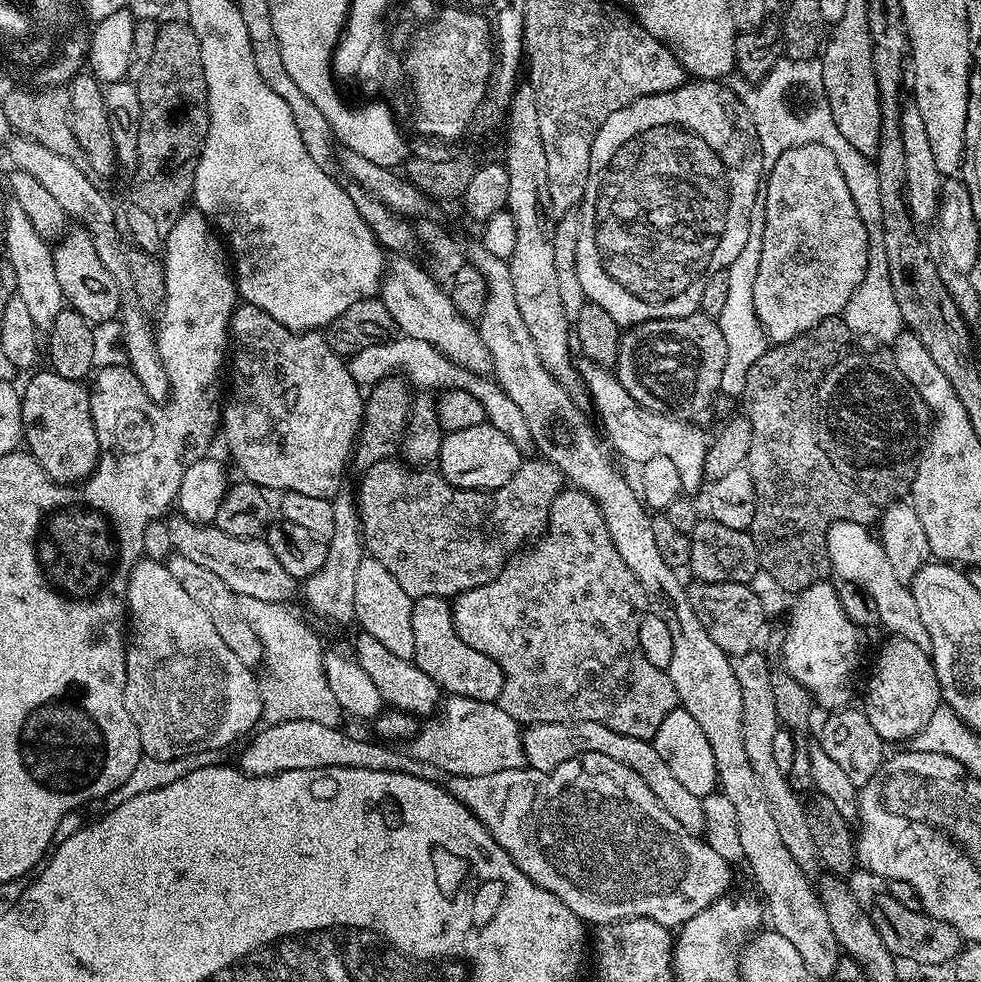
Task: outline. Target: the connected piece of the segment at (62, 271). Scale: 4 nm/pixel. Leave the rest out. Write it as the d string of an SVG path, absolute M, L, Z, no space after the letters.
M83 226L69 227L55 247L52 248L52 257L54 258L54 274L58 277L58 286L62 286L62 294L67 307L73 308L78 314L82 314L82 318L86 318L88 323L93 326L107 320L117 319L121 315L121 281L116 280L114 274L110 274L110 270L106 270L106 266L102 264L102 258L98 258L98 250L94 250L92 235L89 234L87 228Z

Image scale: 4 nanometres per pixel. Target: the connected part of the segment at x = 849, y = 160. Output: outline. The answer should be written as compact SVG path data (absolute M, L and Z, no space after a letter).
M782 58L775 64L774 70L768 72L758 83L750 81L745 77L735 77L730 84L736 96L742 101L752 115L752 121L758 132L759 148L763 152L763 166L765 171L773 168L774 163L786 152L800 145L820 145L825 146L834 154L837 159L839 169L843 174L846 184L850 189L853 198L858 198L860 204L870 200L870 192L874 190L874 184L878 179L875 163L855 149L853 145L839 131L835 125L833 110L830 109L829 99L826 98L825 83L822 81L821 66L817 61L810 58Z

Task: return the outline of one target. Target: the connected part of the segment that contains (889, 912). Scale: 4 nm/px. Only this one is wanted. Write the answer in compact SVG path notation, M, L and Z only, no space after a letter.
M881 894L870 904L872 921L882 934L882 942L891 950L893 956L901 961L913 960L916 964L944 964L947 960L955 961L960 955L962 938L950 922L942 922L919 907L904 904L898 898Z

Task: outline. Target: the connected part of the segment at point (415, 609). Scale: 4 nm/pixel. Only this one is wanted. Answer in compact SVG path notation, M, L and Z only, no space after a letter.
M427 596L415 601L412 605L412 625L416 665L426 670L441 690L448 696L474 698L478 702L499 701L504 689L504 675L498 662L462 642L452 621L452 604L445 597Z

